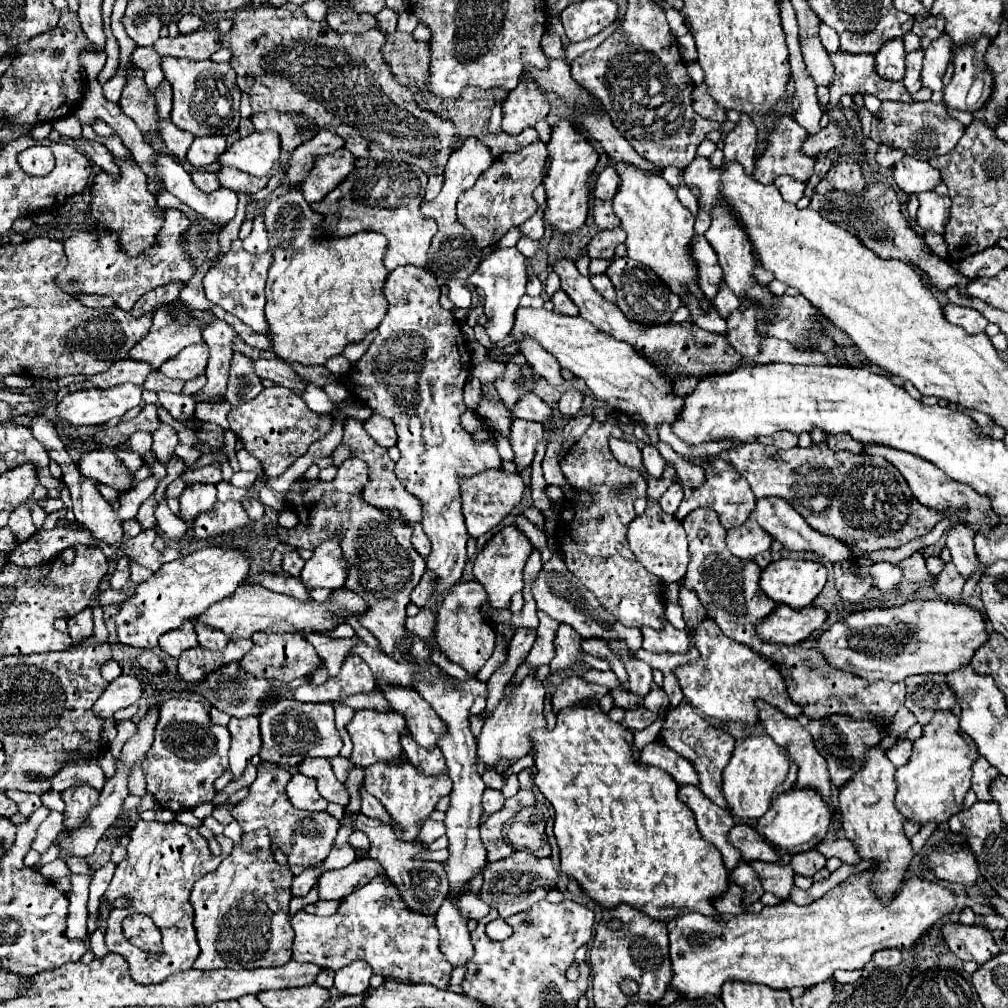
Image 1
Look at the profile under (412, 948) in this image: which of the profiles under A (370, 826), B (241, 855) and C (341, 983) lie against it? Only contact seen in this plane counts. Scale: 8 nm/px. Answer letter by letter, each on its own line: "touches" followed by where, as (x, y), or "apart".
A: touches (403, 898)
B: touches (293, 939)
C: touches (356, 960)

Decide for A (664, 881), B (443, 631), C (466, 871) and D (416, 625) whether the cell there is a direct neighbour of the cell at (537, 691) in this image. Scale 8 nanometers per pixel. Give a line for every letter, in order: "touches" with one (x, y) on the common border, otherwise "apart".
A: touches (531, 736)
B: apart
C: touches (476, 751)
D: apart

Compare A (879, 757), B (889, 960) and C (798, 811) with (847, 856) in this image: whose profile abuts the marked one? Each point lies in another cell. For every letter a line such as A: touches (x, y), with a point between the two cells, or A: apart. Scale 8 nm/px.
A: touches (853, 844)
B: apart
C: touches (821, 841)

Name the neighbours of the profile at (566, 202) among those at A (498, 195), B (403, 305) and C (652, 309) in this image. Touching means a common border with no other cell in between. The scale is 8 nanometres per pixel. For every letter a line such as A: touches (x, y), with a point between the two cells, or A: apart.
A: touches (544, 164)
B: apart
C: apart

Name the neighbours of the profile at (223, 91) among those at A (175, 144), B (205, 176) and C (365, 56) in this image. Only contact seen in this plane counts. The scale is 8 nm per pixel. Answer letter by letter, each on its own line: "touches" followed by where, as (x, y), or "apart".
A: touches (182, 128)
B: apart
C: touches (184, 57)

